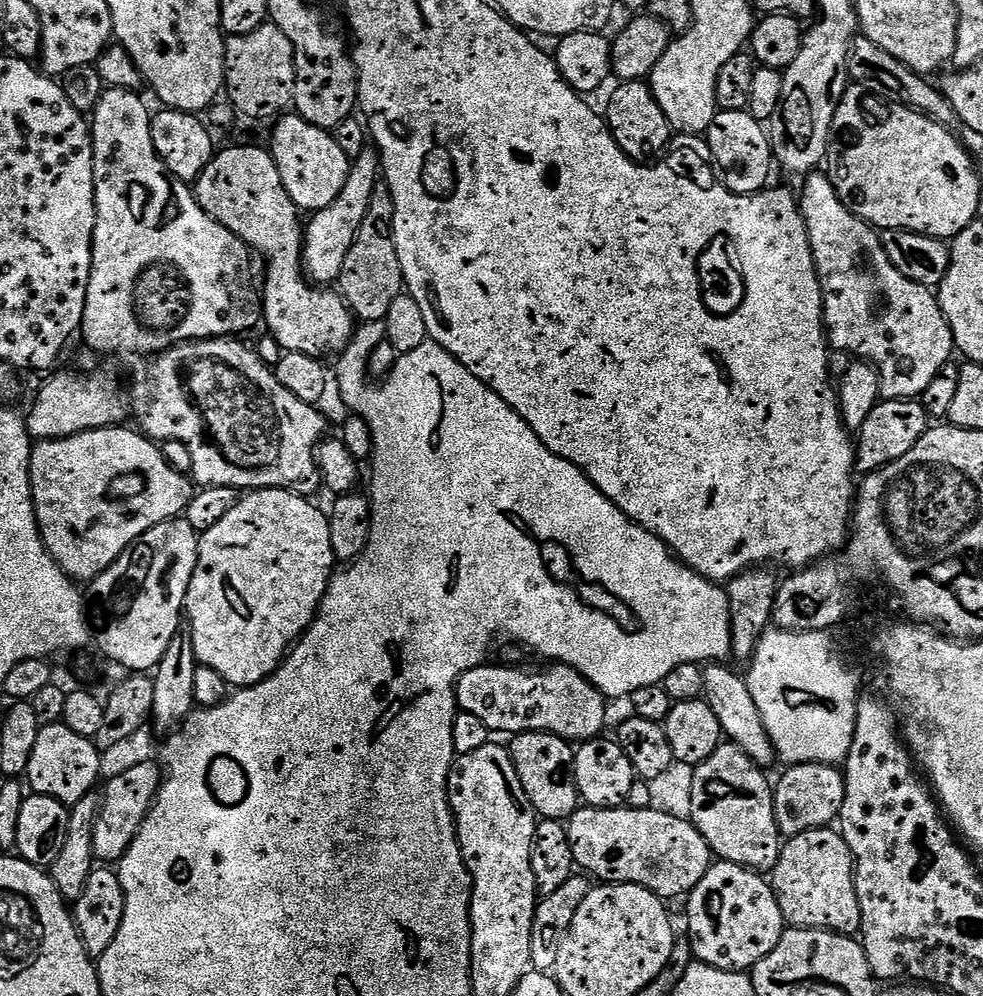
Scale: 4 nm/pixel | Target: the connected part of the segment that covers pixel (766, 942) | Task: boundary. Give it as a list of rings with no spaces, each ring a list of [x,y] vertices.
[[[713,863],[707,874],[686,897],[688,936],[693,957],[731,972],[748,972],[782,938],[786,921],[771,883],[761,873],[737,864]]]

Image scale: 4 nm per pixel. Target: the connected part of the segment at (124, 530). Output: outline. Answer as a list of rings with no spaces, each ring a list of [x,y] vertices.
[[[128,426],[95,428],[89,432],[67,436],[61,440],[41,440],[32,449],[32,457],[28,463],[28,473],[32,483],[32,505],[36,511],[36,524],[40,527],[40,536],[44,540],[46,550],[54,558],[56,565],[73,581],[81,582],[80,580],[84,580],[83,582],[90,582],[95,576],[102,574],[143,532],[150,530],[155,524],[160,524],[164,520],[179,517],[187,509],[188,502],[194,495],[194,488],[189,477],[185,473],[175,472],[172,469],[160,452],[160,444],[145,436],[143,431],[135,431],[131,432]]]

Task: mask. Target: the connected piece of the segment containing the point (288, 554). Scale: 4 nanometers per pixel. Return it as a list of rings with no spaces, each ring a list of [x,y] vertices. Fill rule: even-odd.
[[[258,488],[241,495],[230,512],[222,514],[222,518],[218,518],[218,522],[214,522],[214,526],[210,526],[210,530],[206,530],[200,536],[198,562],[196,563],[194,574],[190,578],[190,586],[184,599],[186,624],[190,629],[197,665],[204,665],[209,667],[210,670],[217,671],[225,683],[233,689],[249,688],[258,682],[262,682],[266,677],[275,674],[277,668],[283,664],[285,656],[288,655],[296,641],[312,625],[312,620],[316,617],[316,612],[320,609],[320,603],[328,589],[328,583],[333,578],[334,567],[332,568],[332,564],[335,565],[337,563],[337,558],[334,550],[331,549],[328,516],[324,512],[320,513],[308,500],[311,499],[305,498],[296,490]]]

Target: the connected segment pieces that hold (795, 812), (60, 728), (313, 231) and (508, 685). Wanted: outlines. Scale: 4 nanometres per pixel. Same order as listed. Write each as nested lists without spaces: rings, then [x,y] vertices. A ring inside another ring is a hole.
[[[794,764],[783,770],[780,781],[775,781],[772,794],[781,837],[791,838],[815,828],[835,825],[844,801],[843,771],[828,764]]]
[[[63,722],[58,724],[45,724],[41,727],[38,738],[34,742],[34,750],[30,750],[30,762],[26,773],[26,784],[37,796],[49,796],[65,806],[77,804],[83,796],[93,791],[96,779],[100,776],[100,759],[102,753],[95,747],[93,741],[82,734],[74,734]]]
[[[372,148],[365,149],[349,165],[346,183],[338,192],[338,198],[334,198],[330,206],[309,217],[310,222],[308,224],[307,221],[302,234],[301,259],[302,270],[311,283],[330,286],[339,279],[342,263],[346,260],[346,255],[350,252],[354,238],[357,237],[366,211],[369,209],[374,186],[379,183],[381,168],[379,153]]]
[[[553,663],[552,668],[544,668],[541,672],[523,672],[520,668],[488,668],[481,666],[474,670],[466,670],[456,680],[456,702],[461,712],[474,714],[482,722],[486,722],[489,733],[508,732],[549,732],[569,742],[595,740],[604,728],[604,719],[608,716],[606,697],[590,683],[581,672],[574,670],[569,664]]]

